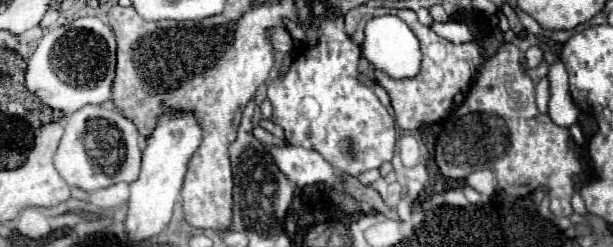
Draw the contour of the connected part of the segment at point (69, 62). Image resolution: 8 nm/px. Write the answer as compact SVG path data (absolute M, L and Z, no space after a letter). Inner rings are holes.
M96 16L78 18L68 26L60 26L54 30L48 30L42 40L38 42L34 54L28 60L26 70L26 86L30 92L34 92L46 106L62 112L76 112L86 104L104 104L112 100L112 82L116 76L116 38L108 24L104 24Z

